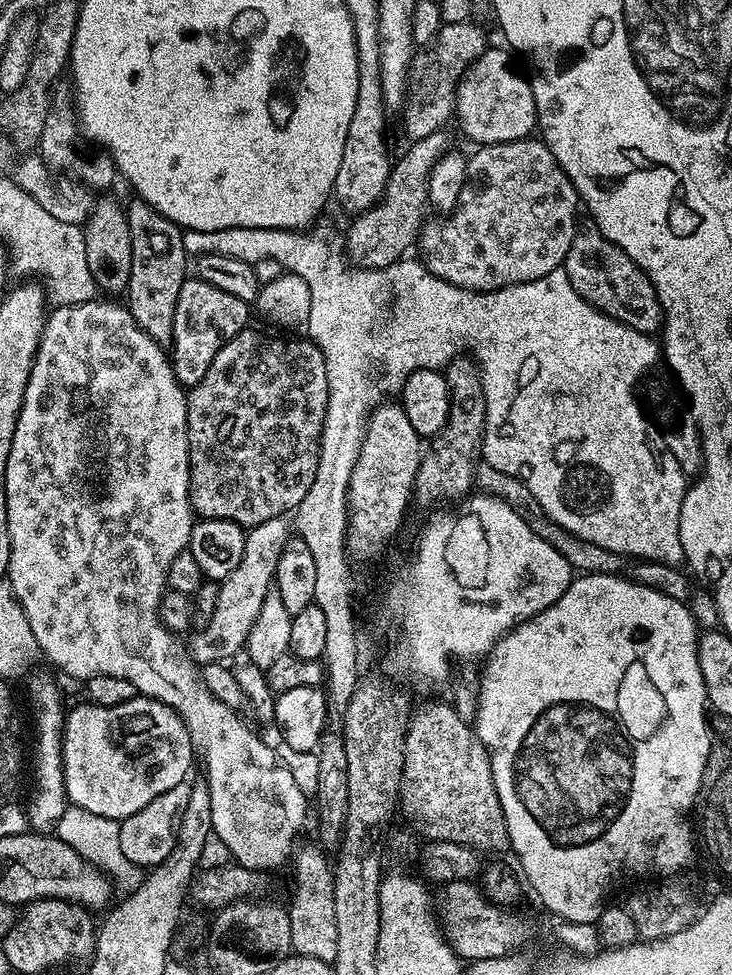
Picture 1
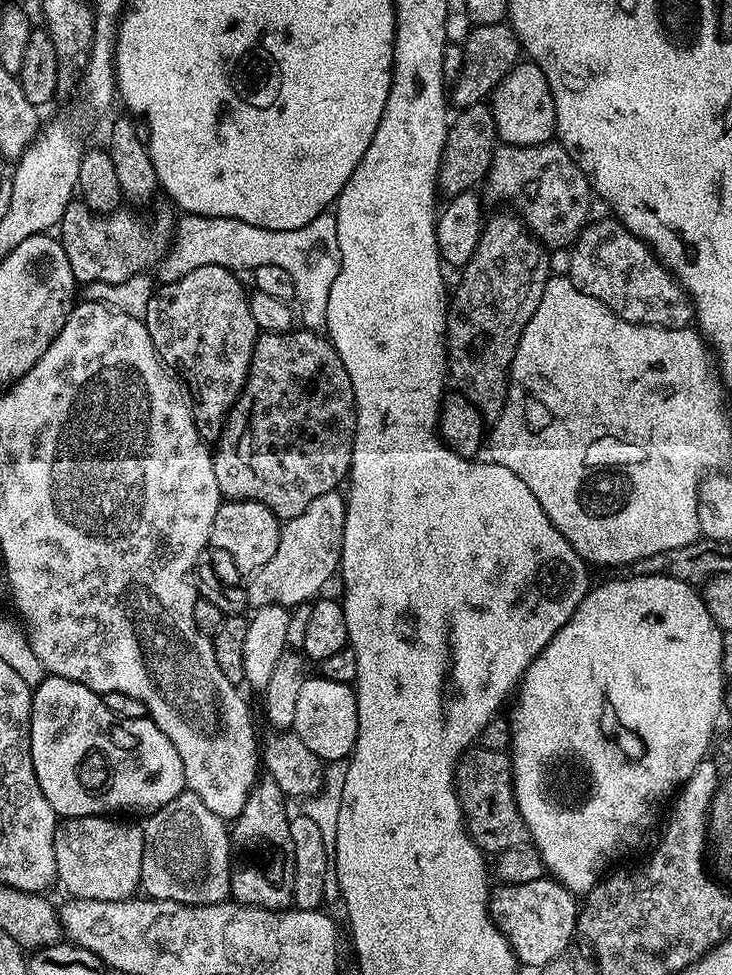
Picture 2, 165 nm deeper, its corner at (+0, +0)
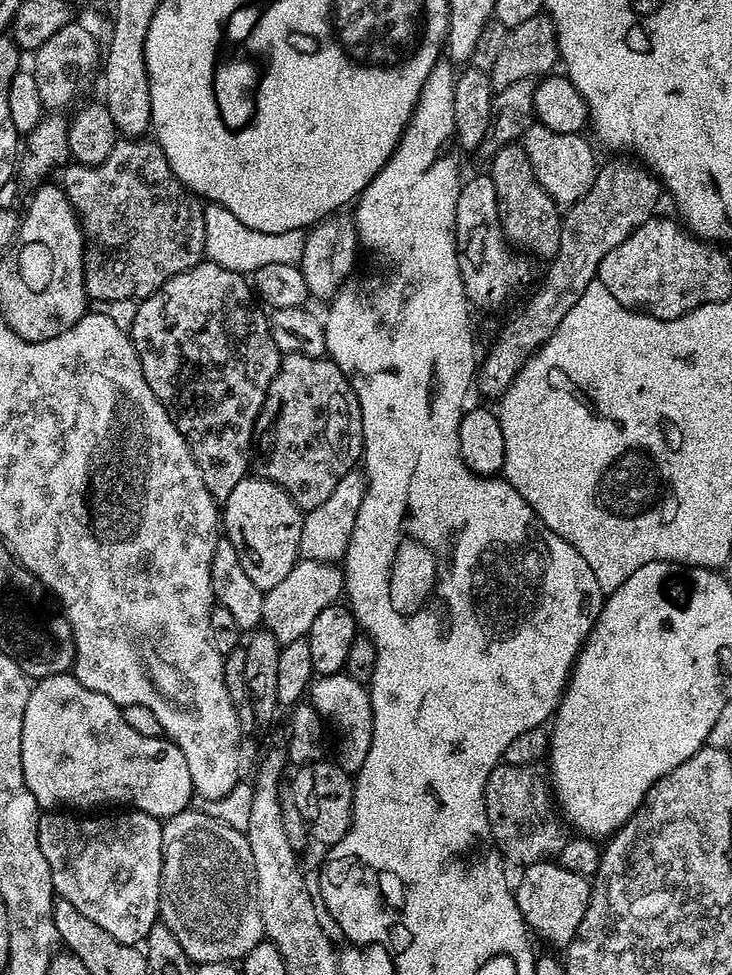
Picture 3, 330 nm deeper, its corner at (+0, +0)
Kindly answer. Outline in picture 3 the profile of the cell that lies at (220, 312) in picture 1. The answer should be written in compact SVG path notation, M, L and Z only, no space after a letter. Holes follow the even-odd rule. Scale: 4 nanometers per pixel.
M207 262L198 263L182 274L174 274L174 278L167 280L154 294L150 294L145 300L137 303L130 335L132 345L136 347L136 353L140 359L142 374L150 386L150 390L154 390L154 394L160 399L162 406L172 415L172 420L176 423L176 429L188 444L190 454L202 474L202 482L206 482L210 494L218 502L230 498L234 486L238 486L238 482L242 482L249 475L250 453L253 451L254 437L258 432L260 411L266 402L270 382L274 382L274 378L280 369L280 357L282 355L278 350L278 346L274 346L274 338L270 338L268 316L265 309L258 303L251 283L241 273L234 270L226 270L222 266Z

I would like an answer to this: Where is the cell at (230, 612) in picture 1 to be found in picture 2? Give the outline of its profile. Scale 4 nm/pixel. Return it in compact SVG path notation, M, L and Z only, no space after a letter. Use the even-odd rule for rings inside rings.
M339 491L318 494L310 506L293 520L283 521L274 558L259 568L246 584L248 602L253 609L280 604L289 610L319 597L324 583L337 575L340 551L344 545L344 510L346 500Z

